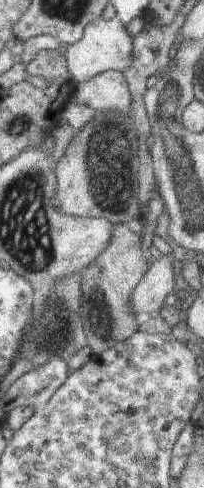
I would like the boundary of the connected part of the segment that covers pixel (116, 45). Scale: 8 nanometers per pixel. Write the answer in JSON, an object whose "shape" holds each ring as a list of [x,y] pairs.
{"shape":[[[100,16],[96,21],[89,23],[84,30],[83,38],[74,45],[67,46],[67,53],[64,59],[67,60],[67,69],[75,83],[87,82],[109,71],[121,73],[129,70],[133,64],[133,41],[117,19],[105,21]]]}

